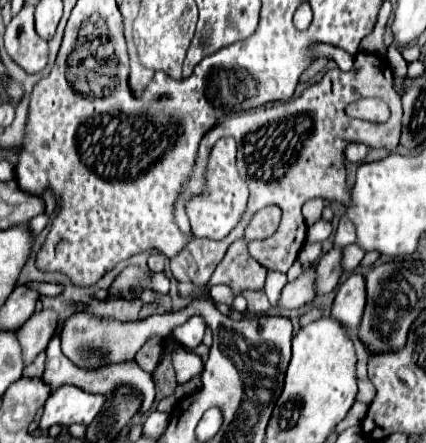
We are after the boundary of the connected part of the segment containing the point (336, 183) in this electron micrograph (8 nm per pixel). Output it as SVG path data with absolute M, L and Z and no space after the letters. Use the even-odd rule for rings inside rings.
M357 53L355 65L351 71L333 69L323 75L323 79L315 85L309 85L301 97L295 97L291 101L283 101L277 105L265 105L257 109L239 111L233 115L227 115L221 119L201 141L199 153L191 174L191 179L180 193L175 209L175 221L179 229L189 237L187 249L183 249L173 261L171 271L177 279L177 291L179 297L197 297L203 293L203 287L209 283L215 267L219 265L221 257L225 255L227 247L241 239L245 233L245 227L249 225L251 217L269 205L277 205L283 211L281 225L269 239L263 241L251 241L249 253L251 257L263 265L267 271L279 271L287 273L293 265L299 249L305 243L307 225L301 217L301 207L305 201L313 197L321 197L329 203L339 203L343 207L351 205L349 199L349 187L347 187L347 171L345 171L345 149L349 143L365 143L371 149L395 149L399 143L401 133L401 95L397 95L393 87L393 71L385 57L373 57L369 53ZM373 93L373 95L363 95ZM361 97L379 97L387 105L391 105L391 119L387 123L375 125L361 119L351 119L345 115L345 107ZM303 117L303 119L299 119ZM221 137L233 137L237 141L237 167L241 177L247 181L251 189L247 215L241 219L237 229L221 241L212 239L195 238L191 233L191 227L187 213L186 202L193 197L193 193L199 193L201 184L204 184L205 172L209 159L209 149L219 141ZM187 279L191 281L193 289L187 295Z

